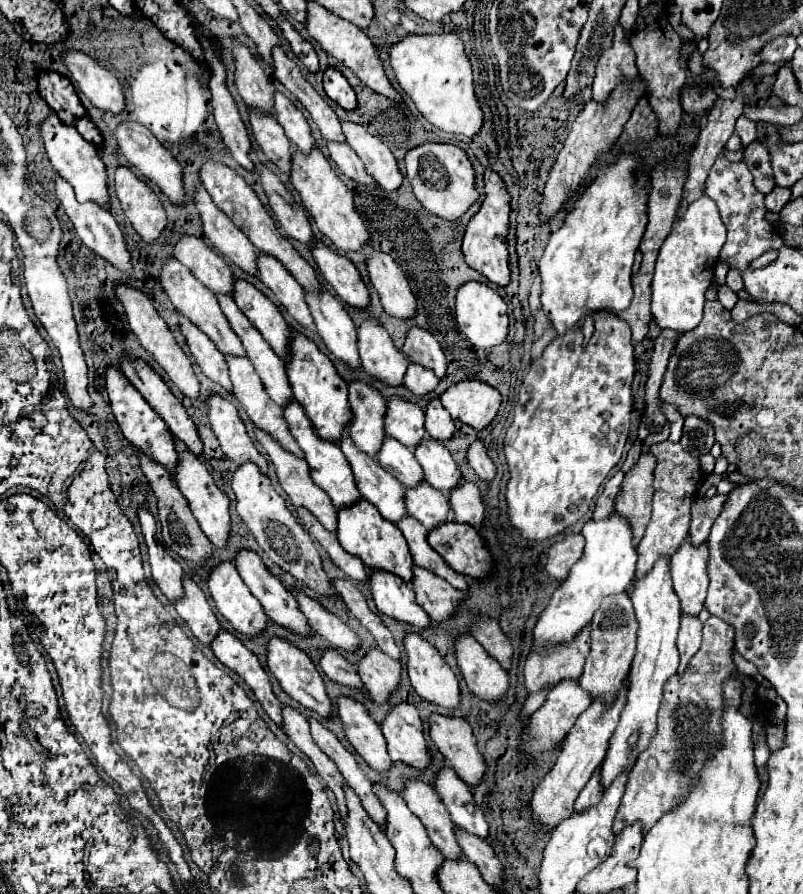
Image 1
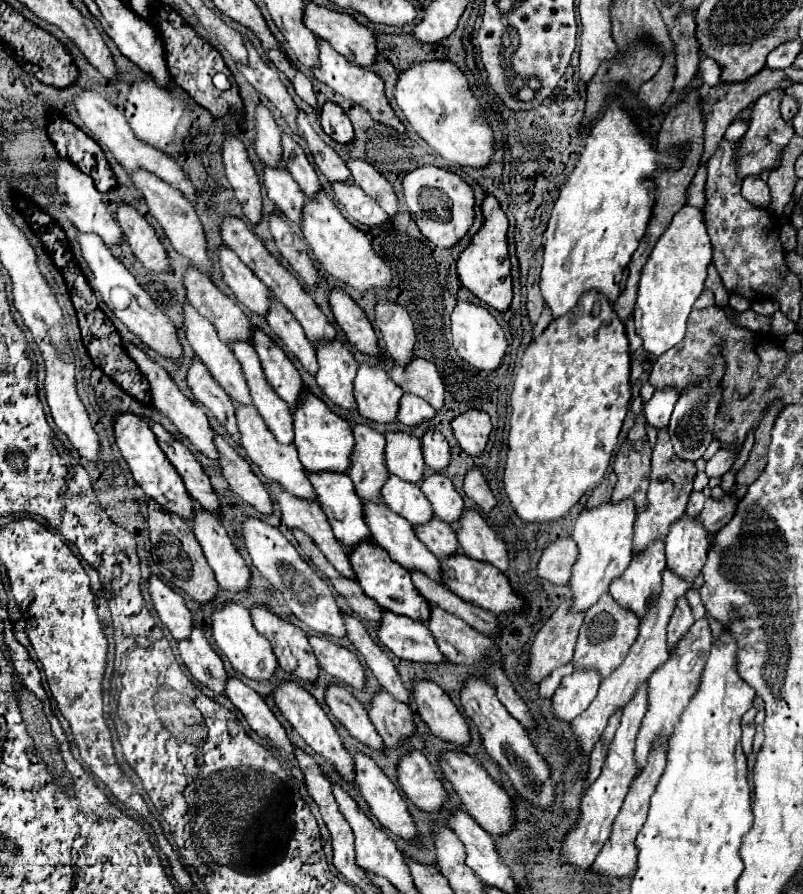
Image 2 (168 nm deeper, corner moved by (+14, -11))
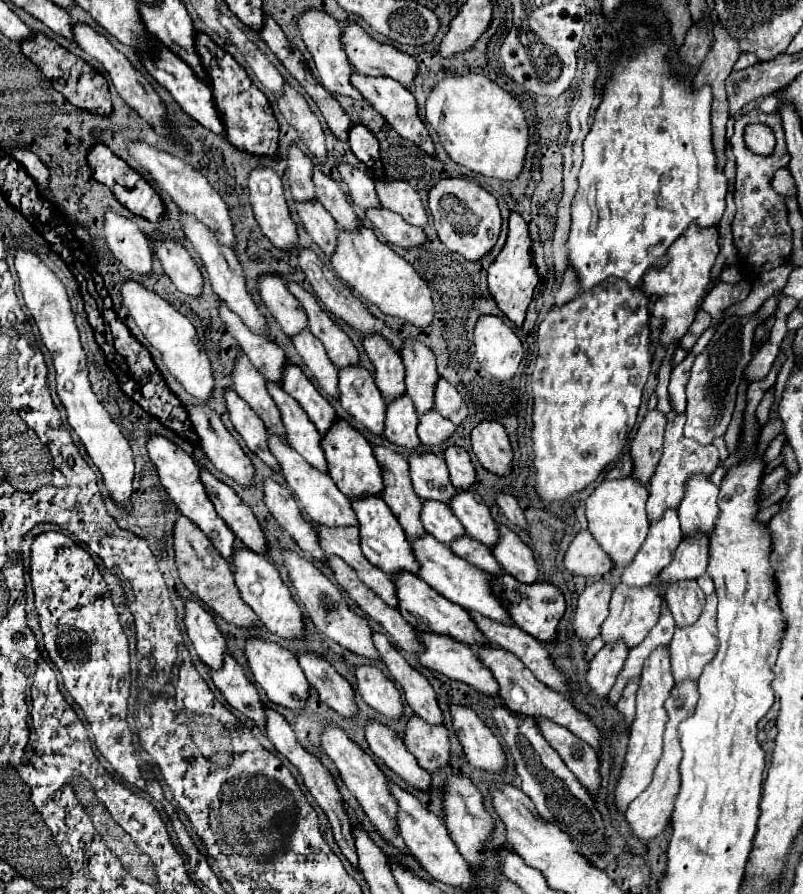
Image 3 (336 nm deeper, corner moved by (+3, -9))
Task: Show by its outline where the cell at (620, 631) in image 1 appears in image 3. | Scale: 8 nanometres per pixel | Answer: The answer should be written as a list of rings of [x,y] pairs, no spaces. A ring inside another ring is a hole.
[[[619,583],[613,589],[613,597],[611,597],[611,605],[609,605],[609,617],[605,619],[605,623],[601,627],[603,641],[615,643],[615,641],[623,639],[633,649],[635,645],[639,645],[647,637],[651,627],[655,627],[655,623],[659,621],[661,603],[663,603],[663,599],[659,597],[657,587],[653,587],[653,585],[647,585],[643,589],[631,589],[629,585]]]

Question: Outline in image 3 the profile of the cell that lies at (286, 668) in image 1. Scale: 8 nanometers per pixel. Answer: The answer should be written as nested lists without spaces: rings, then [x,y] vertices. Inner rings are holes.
[[[329,723],[325,725],[325,731],[321,735],[323,741],[323,751],[331,757],[331,761],[337,765],[339,775],[343,779],[343,783],[347,785],[347,789],[353,793],[353,797],[359,801],[361,809],[365,811],[365,815],[369,817],[369,821],[375,825],[377,833],[391,845],[395,845],[397,849],[401,849],[403,853],[409,853],[409,849],[405,847],[403,839],[399,837],[399,827],[397,827],[397,811],[399,811],[399,803],[395,803],[391,791],[389,791],[389,783],[387,777],[383,775],[383,771],[375,765],[375,761],[363,753],[337,725]]]

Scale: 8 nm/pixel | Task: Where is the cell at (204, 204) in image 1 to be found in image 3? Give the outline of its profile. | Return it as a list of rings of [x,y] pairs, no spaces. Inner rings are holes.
[[[271,275],[259,279],[259,293],[267,309],[273,313],[273,317],[279,321],[283,333],[287,337],[295,337],[295,333],[301,333],[307,329],[307,313],[301,307],[301,303],[289,293],[285,283]]]

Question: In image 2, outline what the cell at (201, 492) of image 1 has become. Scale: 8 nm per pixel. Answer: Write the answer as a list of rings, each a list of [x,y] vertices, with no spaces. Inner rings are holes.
[[[194,507],[192,515],[192,531],[198,539],[206,561],[210,563],[216,581],[222,589],[228,591],[244,591],[250,585],[250,571],[232,545],[228,533],[224,531],[220,519],[202,507]]]

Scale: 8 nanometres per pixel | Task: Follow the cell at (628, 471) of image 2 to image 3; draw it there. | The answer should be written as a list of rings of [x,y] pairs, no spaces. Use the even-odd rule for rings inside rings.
[[[653,409],[647,411],[643,423],[639,425],[631,441],[633,457],[633,477],[641,483],[647,483],[655,473],[655,467],[663,453],[663,433],[665,433],[665,413]]]

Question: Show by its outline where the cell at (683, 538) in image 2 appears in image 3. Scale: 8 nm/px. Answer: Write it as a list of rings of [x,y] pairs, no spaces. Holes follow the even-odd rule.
[[[705,473],[687,479],[685,495],[679,505],[679,521],[685,537],[695,535],[695,531],[703,531],[711,535],[715,527],[715,519],[719,517],[717,493],[719,487],[711,483],[709,475]]]

